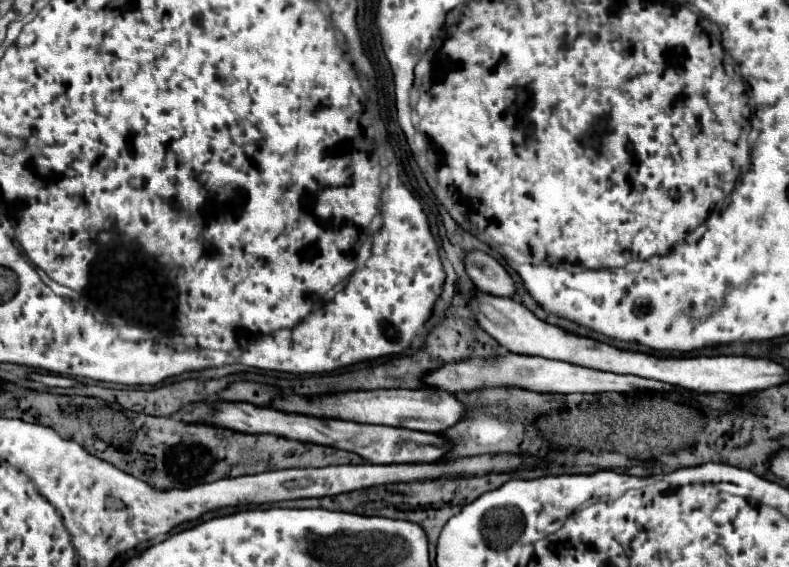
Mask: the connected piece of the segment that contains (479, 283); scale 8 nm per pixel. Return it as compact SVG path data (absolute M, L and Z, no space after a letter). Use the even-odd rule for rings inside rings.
M468 251L462 257L464 269L474 281L478 291L494 293L494 295L506 295L514 297L516 289L512 283L512 277L506 273L506 269L488 253L482 251Z

